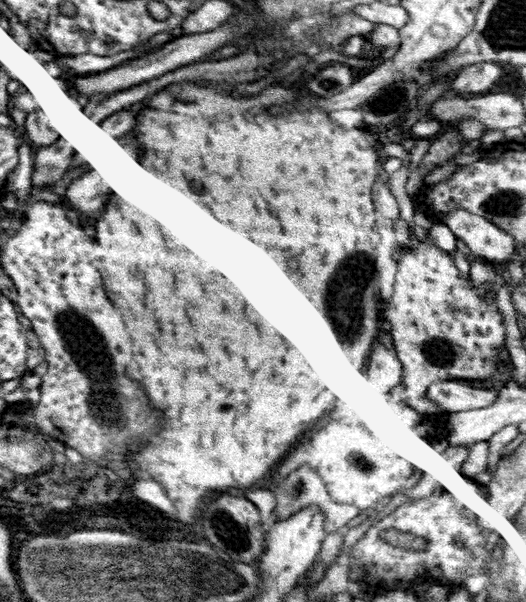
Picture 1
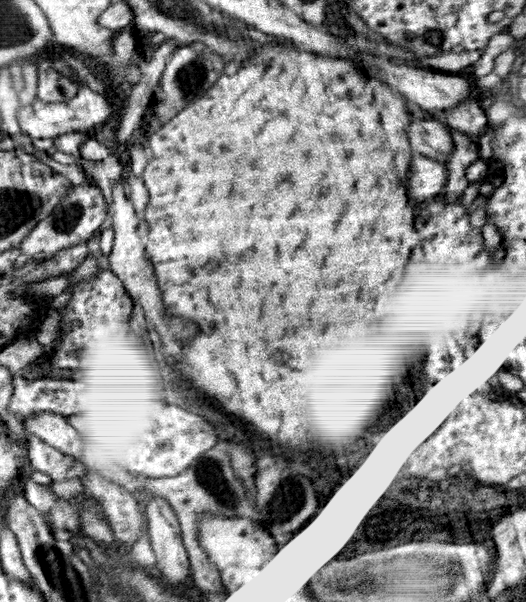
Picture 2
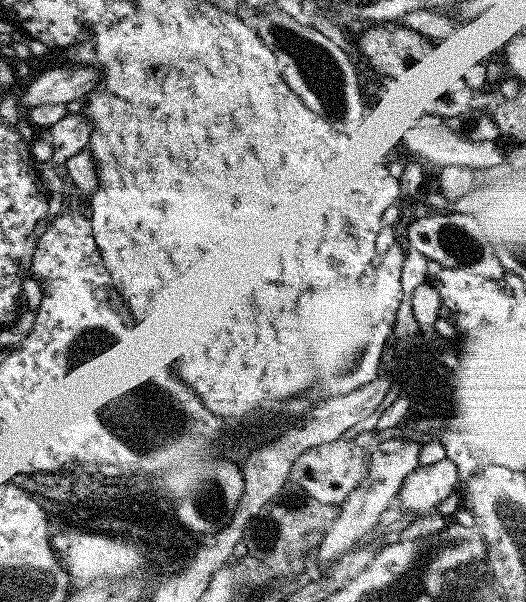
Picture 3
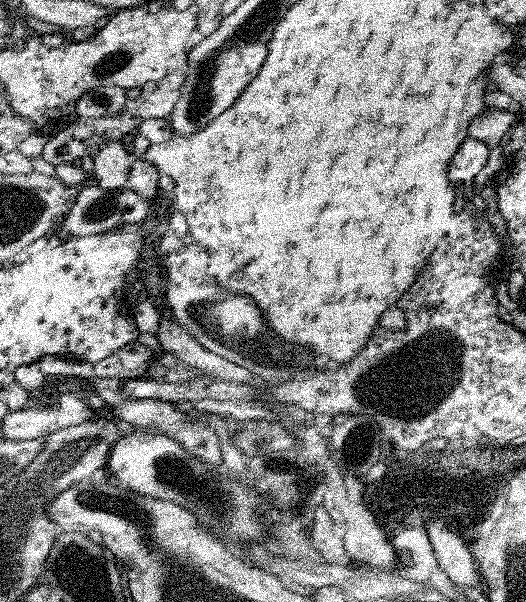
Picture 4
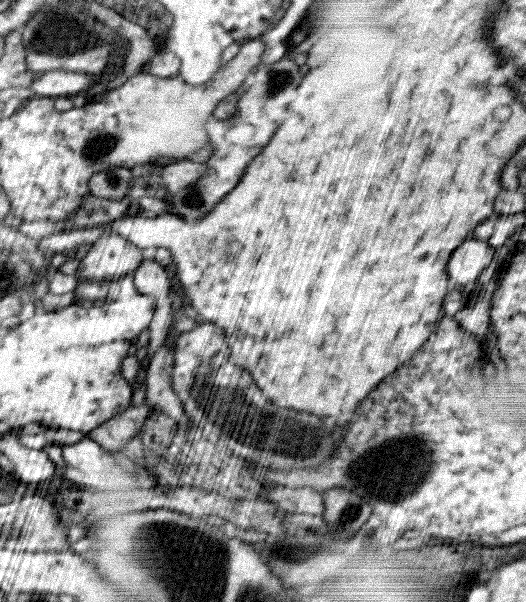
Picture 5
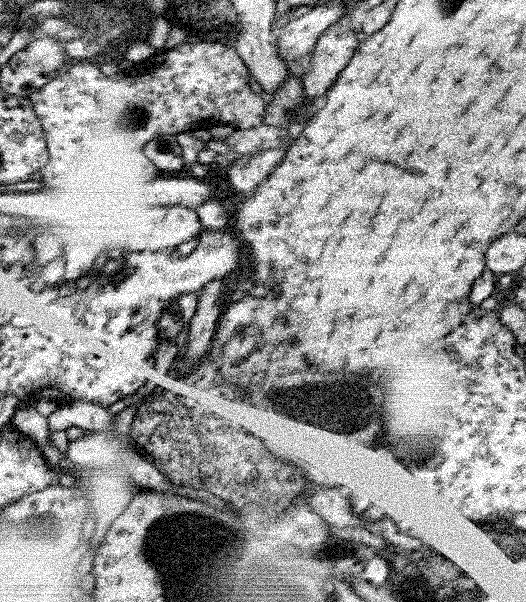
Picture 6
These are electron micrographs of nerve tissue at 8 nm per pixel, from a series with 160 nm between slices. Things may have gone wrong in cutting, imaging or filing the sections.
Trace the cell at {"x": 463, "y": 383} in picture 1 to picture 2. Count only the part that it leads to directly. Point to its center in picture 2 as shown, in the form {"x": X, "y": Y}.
{"x": 67, "y": 397}

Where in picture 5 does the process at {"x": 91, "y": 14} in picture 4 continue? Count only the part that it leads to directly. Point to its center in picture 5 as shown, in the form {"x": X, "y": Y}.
{"x": 54, "y": 83}

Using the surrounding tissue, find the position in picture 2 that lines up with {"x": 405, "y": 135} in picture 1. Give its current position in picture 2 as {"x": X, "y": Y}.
{"x": 116, "y": 134}

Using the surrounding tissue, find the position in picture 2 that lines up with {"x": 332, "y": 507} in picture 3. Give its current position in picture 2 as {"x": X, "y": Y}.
{"x": 174, "y": 480}

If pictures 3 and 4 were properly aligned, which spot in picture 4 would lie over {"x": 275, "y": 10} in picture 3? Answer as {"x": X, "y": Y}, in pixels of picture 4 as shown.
{"x": 258, "y": 6}

